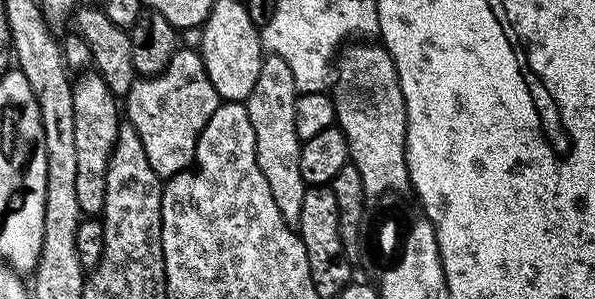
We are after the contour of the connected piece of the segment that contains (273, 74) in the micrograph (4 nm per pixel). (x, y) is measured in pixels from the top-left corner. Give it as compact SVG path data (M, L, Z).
M267 54L260 65L256 89L252 89L245 101L248 121L252 121L252 133L256 137L256 165L260 165L260 173L264 173L264 181L268 181L268 190L280 208L280 217L293 228L297 228L300 221L307 188L304 177L300 177L302 141L296 133L295 108L299 94L292 69L288 69L282 58Z

